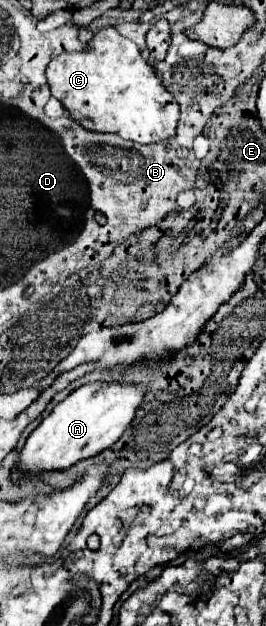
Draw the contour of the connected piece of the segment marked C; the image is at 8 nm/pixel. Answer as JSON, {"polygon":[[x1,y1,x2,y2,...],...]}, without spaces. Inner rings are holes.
{"polygon":[[114,27,98,31,88,43,88,51,54,57,46,77,52,95,88,131,116,133,136,143,158,143,176,135,180,107,174,95,166,91,156,71,142,59,138,45,122,37]]}

